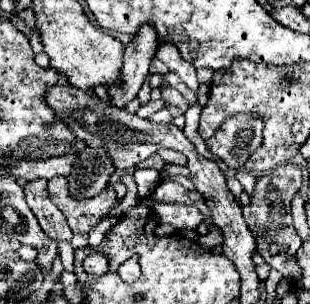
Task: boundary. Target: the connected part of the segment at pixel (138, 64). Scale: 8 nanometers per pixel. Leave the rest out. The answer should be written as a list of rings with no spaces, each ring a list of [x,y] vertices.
[[[152,23],[142,25],[138,29],[138,33],[132,37],[132,41],[126,45],[124,65],[120,71],[122,85],[108,89],[112,103],[116,107],[124,107],[128,101],[132,101],[138,95],[142,83],[148,77],[150,63],[156,57],[158,45],[160,45],[158,33],[156,33]]]

